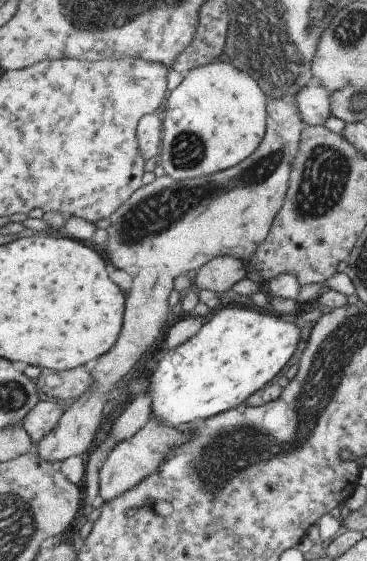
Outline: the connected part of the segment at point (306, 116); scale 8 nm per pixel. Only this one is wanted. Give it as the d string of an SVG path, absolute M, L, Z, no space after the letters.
M304 85L296 88L292 103L298 108L299 118L306 125L322 125L329 114L329 96L326 89L318 86Z

